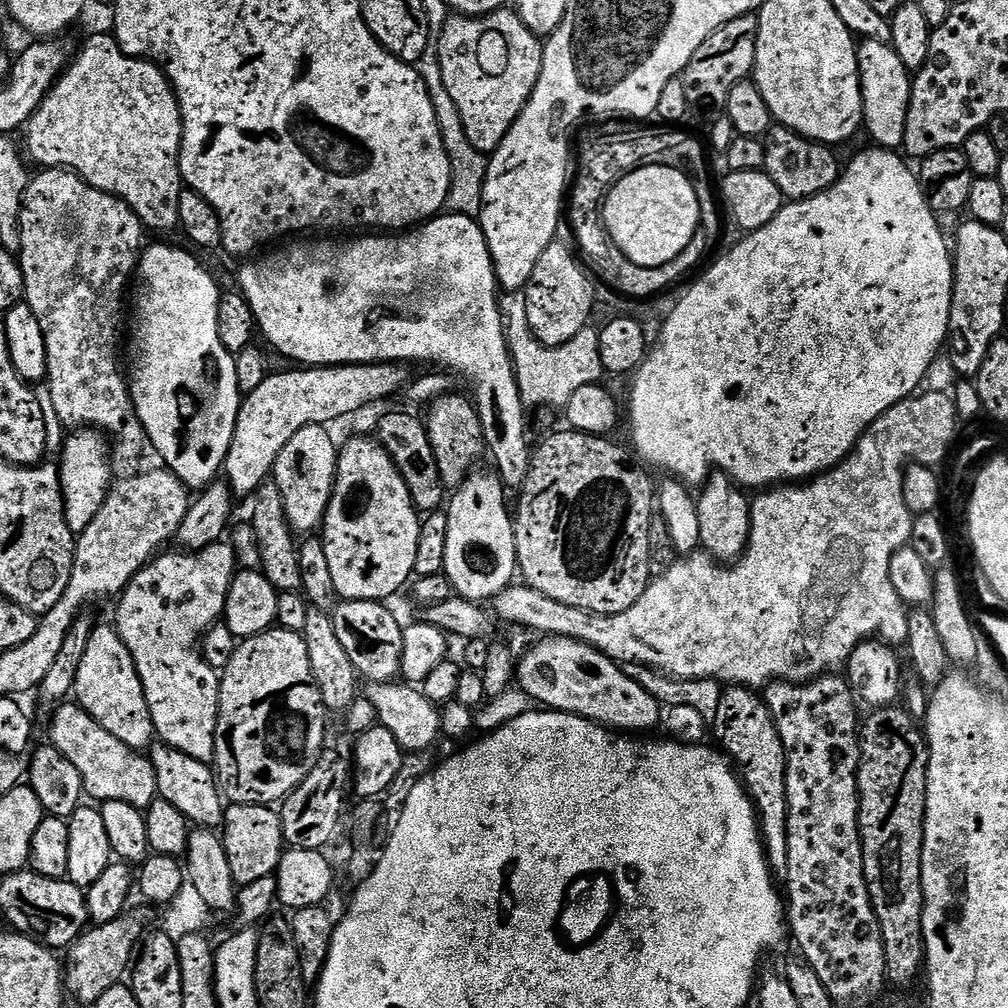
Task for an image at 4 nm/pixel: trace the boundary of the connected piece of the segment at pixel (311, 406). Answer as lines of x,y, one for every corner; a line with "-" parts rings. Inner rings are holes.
403,363
399,364
341,364
339,366
304,366
300,372
276,372
268,374
265,381
252,393
243,397
240,413
236,419
234,438
230,442
228,457
222,469
226,483
232,487
237,497
251,497
273,475
278,454
282,454
282,446
311,424
331,425
331,420
340,420
343,416
352,416
363,410
367,404
376,404
387,396
405,391
410,375

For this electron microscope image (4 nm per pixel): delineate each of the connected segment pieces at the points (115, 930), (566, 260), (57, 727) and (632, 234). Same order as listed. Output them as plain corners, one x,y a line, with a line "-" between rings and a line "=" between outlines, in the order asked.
148,906
143,907
136,909
133,907
125,911
124,915
114,922
89,927
72,943
71,948
67,949
66,988
71,995
73,992
82,1003
95,1006
98,998
106,994
106,990
110,990
115,984
125,979
133,963
134,953
149,931
148,919
151,918
153,909
=
560,243
546,246
542,258
538,258
538,266
534,266
534,274
530,274
528,287
522,292
531,332
543,345
551,348
570,342
589,325
592,306
598,299
596,288
592,285
593,277
586,268
584,273
583,266
576,261
577,253
572,253
=
65,702
61,708
57,708
55,712
51,713
50,720
52,720
52,725
48,728
48,736
52,739
49,740
51,747
57,748
62,754
66,754
66,758
70,758
70,762
74,762
78,774
82,774
85,793
96,799
93,801
126,802
135,808
147,810
157,800
156,775
152,769
151,759
147,755
141,754
137,749
128,748
122,742
118,742
118,738
114,738
114,734
110,734
110,730
102,727
79,704
=
646,166
628,172
608,191
602,211
604,225
622,254
647,268
678,258
701,231
700,203
692,181
670,166

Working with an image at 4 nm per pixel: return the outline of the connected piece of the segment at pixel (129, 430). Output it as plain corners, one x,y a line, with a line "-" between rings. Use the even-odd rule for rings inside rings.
44,168
40,173
33,175
28,181
28,188
24,191
24,202
20,206
20,250
18,259
20,269
24,275
24,300
29,310
38,318
38,326
42,326
42,338
46,342
46,366
48,375
46,387
50,390
50,398
54,402
54,414
68,430
95,430
100,434
107,434
113,441
117,440
114,448
124,456
132,456
140,447
148,444
148,435
144,432
142,422
136,413
136,407
132,404
132,396
128,392
128,381
122,371
122,336
120,340
120,323
125,323
126,308
124,312
124,291
128,283
134,280
137,271
137,261
141,255
141,249
145,247
146,229
139,218
117,196
111,196
109,192
98,190
90,186
81,176
69,172
67,168

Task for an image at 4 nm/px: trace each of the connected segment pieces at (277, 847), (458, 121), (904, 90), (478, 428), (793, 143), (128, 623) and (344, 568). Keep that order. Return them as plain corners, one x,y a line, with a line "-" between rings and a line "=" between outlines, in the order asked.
229,803
224,809
222,839
226,846
226,858
230,861
230,874
234,874
234,882
240,888
267,876
275,876
276,867
286,851
280,813
267,804
=
428,47
426,54
422,54
418,65
420,77
428,87
430,98
434,102
434,114
438,118
438,126
442,134
442,142
446,146
446,154
450,158
450,190
446,205
449,213
458,216
479,217
484,205
484,183
488,173
489,157
485,153
474,150
470,146
470,138
466,138
466,126
462,126
462,114
458,114
458,106
454,106
454,98
450,98
446,90
446,82
442,82
440,69
440,54
435,47
=
861,39
859,41
856,57
858,58
858,70
860,71
860,89
864,99
863,127
868,128
872,135
871,143
889,150
900,150
904,147
904,135
906,134
906,114
910,106
910,94
912,93
912,76
906,66
902,66
902,58
893,50
891,44
878,42
877,40
=
447,394
427,405
426,423
430,434
430,446
434,446
434,458
438,462
438,474
442,474
445,489
455,490
471,476
480,459
485,459
486,445
482,434
482,422
475,403
461,394
=
776,126
766,140
763,171
768,173
774,186
778,186
780,193
789,201
808,200
811,196
826,191
840,177
842,164
841,161
836,161
832,152
835,151
827,144
807,140
791,128
=
228,542
208,544
199,550
165,551
144,565
118,597
114,627
134,658
144,687
156,736
172,748
205,762
216,758
216,723
220,713
220,676
204,661
198,641
214,624
221,623
232,577
238,571
236,550
=
364,436
343,445
336,457
336,481
322,525
327,565
338,596
384,602
404,583
405,587
414,576
421,523
410,490
387,450

